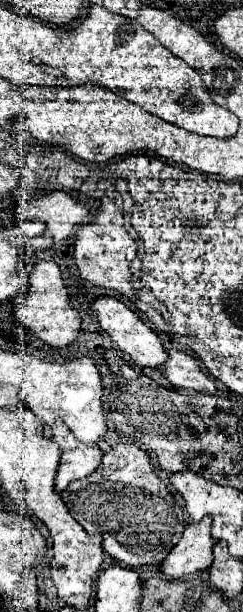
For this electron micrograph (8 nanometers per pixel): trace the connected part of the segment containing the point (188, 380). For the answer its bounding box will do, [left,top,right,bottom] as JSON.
[162,349,216,395]

